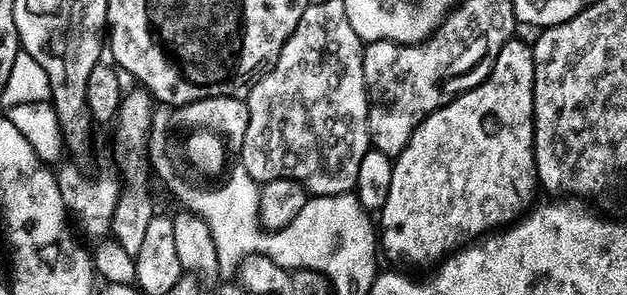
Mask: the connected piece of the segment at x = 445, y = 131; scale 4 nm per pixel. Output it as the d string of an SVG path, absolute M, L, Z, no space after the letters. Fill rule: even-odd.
M513 36L497 52L491 74L481 85L456 93L453 101L433 111L411 133L407 146L394 159L389 194L377 214L377 238L382 253L384 250L389 257L404 258L407 262L438 264L472 240L519 221L532 209L535 186L537 190L534 83L531 46Z

